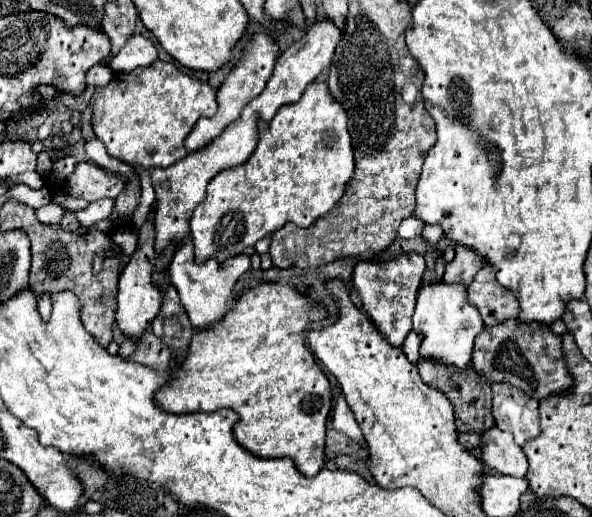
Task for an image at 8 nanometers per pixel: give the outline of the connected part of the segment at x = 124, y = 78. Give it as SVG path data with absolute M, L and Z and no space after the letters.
M155 60L151 66L135 68L133 72L117 72L107 88L95 90L91 126L95 136L105 144L109 156L127 164L139 164L143 168L165 168L185 158L185 154L189 154L185 148L187 134L191 132L199 118L215 116L215 112L217 112L215 90L209 86L209 82L183 74L169 62Z

